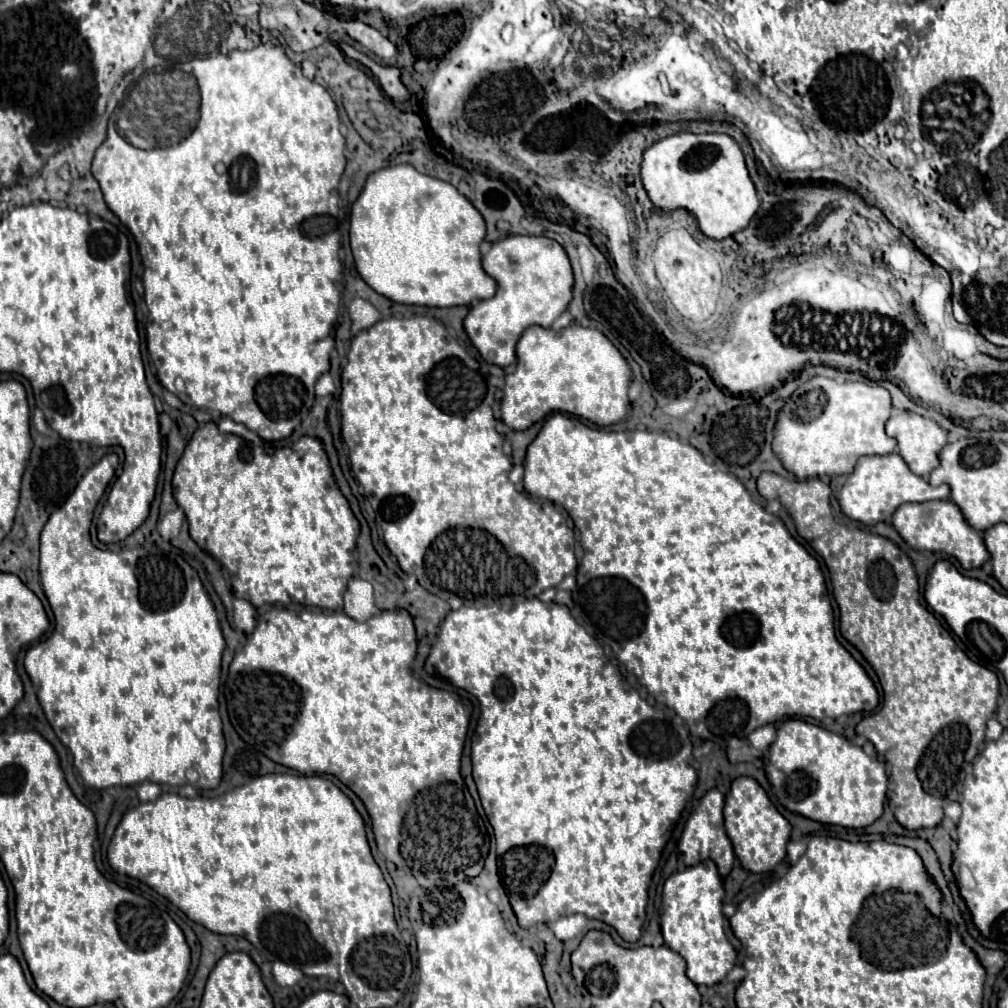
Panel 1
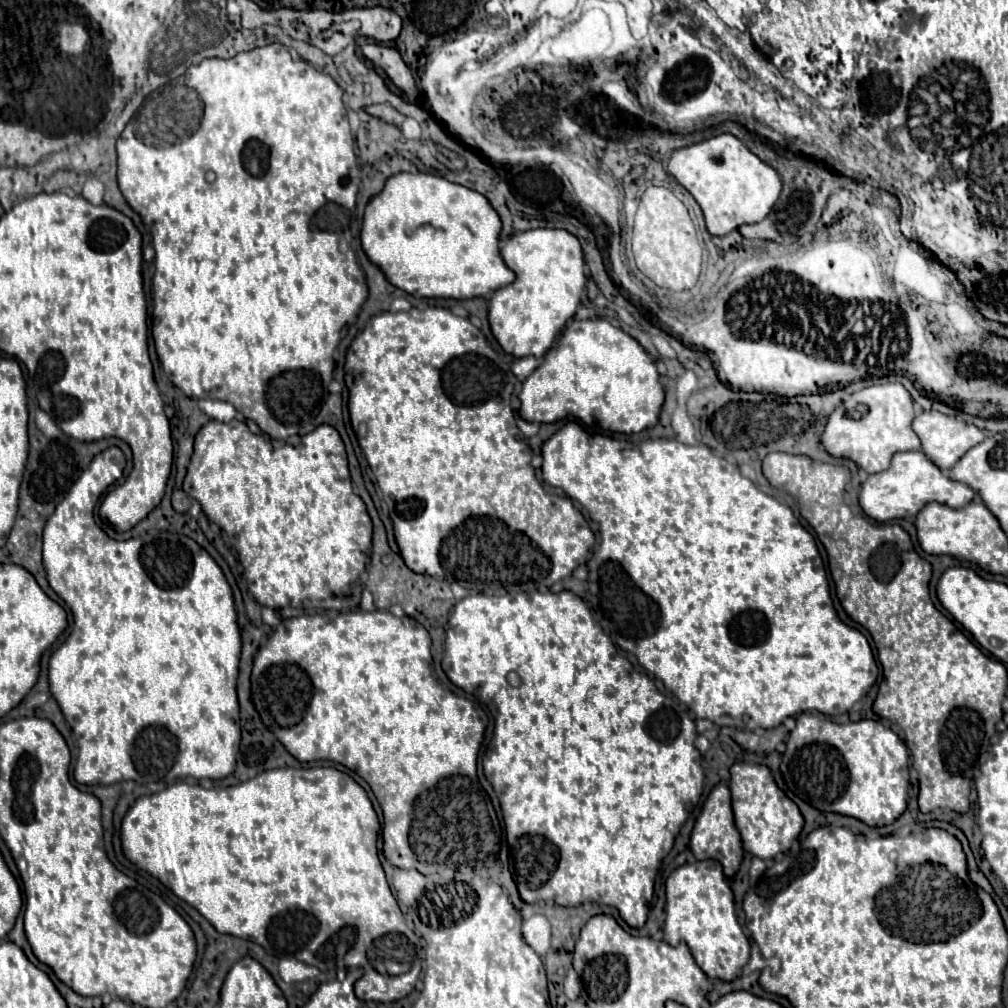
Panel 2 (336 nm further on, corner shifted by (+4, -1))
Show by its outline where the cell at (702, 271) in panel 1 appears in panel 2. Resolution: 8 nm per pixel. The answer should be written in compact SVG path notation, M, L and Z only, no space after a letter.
M650 186L644 190L632 230L632 252L638 270L662 288L688 290L698 280L702 250L696 230L686 206L668 188Z

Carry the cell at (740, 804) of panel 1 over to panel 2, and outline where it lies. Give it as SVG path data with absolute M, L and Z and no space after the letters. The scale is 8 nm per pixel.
M738 762L730 768L730 774L732 810L744 840L744 850L762 860L772 860L778 852L786 852L804 826L804 818L798 806L776 786L768 766Z

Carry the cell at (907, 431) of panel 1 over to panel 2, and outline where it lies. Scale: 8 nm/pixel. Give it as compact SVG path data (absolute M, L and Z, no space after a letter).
M920 412L916 418L914 418L914 424L912 424L914 432L918 434L918 438L922 440L922 450L924 454L938 466L942 468L944 472L950 470L972 446L976 446L978 442L982 442L986 438L986 432L980 430L978 426L974 424L968 424L964 422L962 418L956 418L956 416L946 416L946 414L940 414L940 412Z

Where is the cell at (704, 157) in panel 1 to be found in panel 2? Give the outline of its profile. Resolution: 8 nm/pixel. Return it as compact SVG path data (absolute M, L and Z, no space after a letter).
M720 134L676 150L668 162L668 172L700 204L712 236L726 236L742 224L764 220L782 192L780 174L732 134Z

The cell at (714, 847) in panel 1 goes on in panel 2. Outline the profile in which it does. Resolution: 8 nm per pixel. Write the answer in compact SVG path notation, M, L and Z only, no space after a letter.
M718 784L706 798L704 808L694 824L692 836L690 836L690 850L694 852L696 860L718 860L724 868L724 874L732 878L742 862L744 850L742 850L742 838L738 828L734 828L734 816L732 816L732 800L730 790L724 784Z

